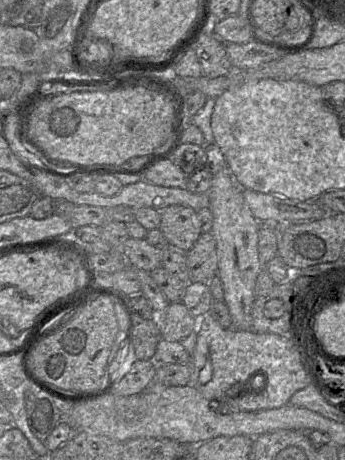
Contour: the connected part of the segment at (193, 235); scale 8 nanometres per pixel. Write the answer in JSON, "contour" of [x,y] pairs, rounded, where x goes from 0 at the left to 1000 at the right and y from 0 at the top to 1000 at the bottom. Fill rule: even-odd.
{"contour":[[[499,446],[458,459],[467,463],[461,498],[490,535],[548,546],[586,509],[571,459],[525,446]]]}

